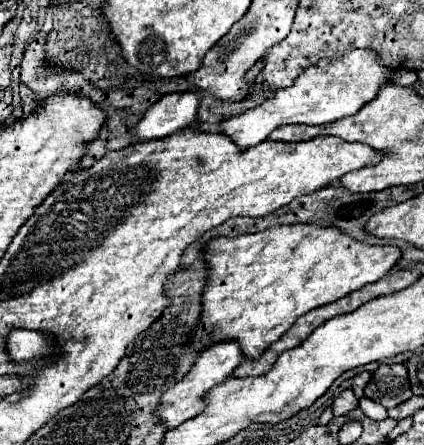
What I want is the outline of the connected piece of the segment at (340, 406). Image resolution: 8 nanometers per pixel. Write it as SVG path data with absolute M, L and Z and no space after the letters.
M344 390L336 400L334 400L334 404L332 404L332 414L334 416L342 416L342 414L346 414L348 410L352 410L352 408L356 408L358 406L358 398L354 396L354 392L352 390Z

